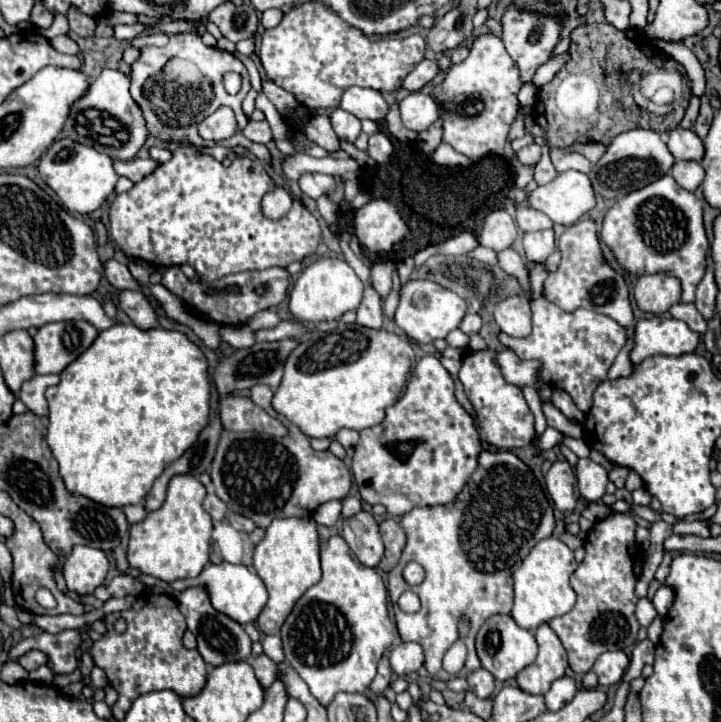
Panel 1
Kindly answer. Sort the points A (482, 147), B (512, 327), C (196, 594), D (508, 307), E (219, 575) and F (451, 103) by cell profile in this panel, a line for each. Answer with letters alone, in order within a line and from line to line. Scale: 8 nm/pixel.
A F
B D
C
E

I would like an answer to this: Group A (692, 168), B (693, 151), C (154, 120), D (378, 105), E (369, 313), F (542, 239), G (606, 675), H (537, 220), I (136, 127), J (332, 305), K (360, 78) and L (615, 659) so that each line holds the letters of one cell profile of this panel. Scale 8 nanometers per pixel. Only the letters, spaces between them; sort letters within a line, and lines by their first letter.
A
B
C
D
E
F
G L
H
I
J
K

